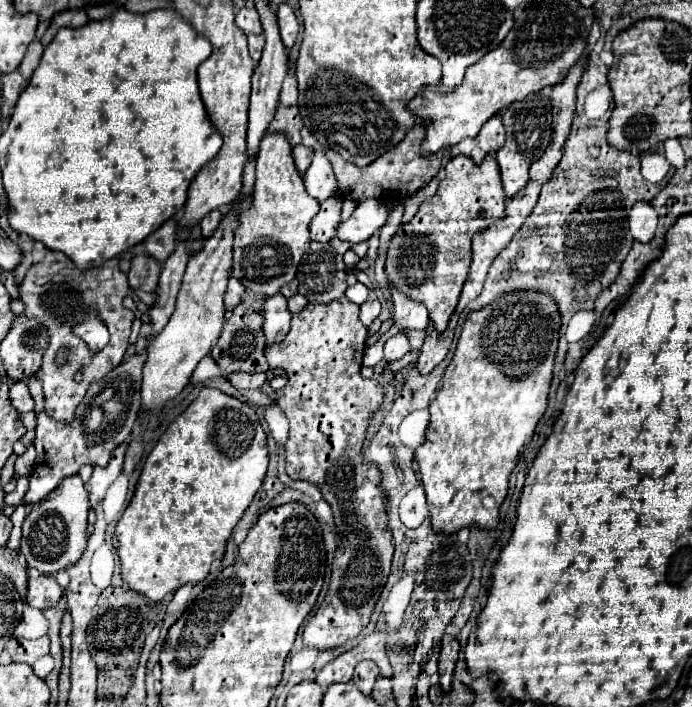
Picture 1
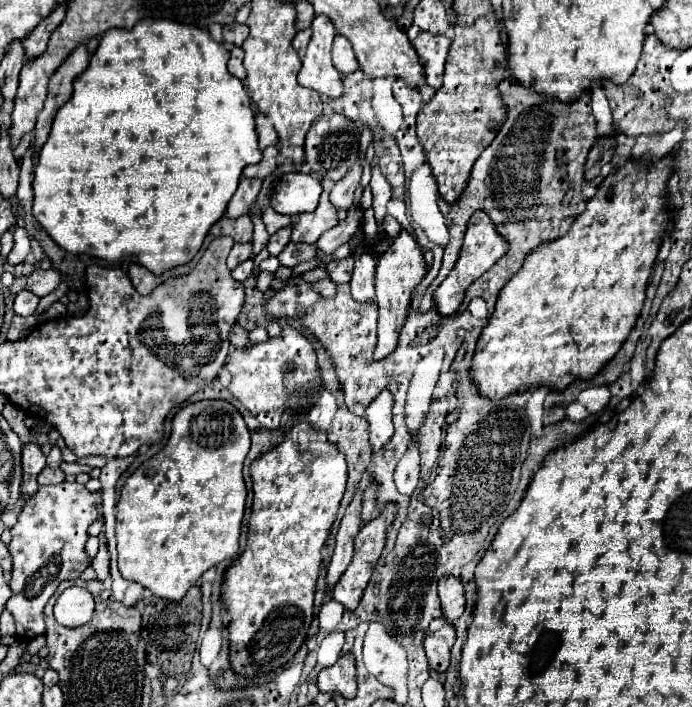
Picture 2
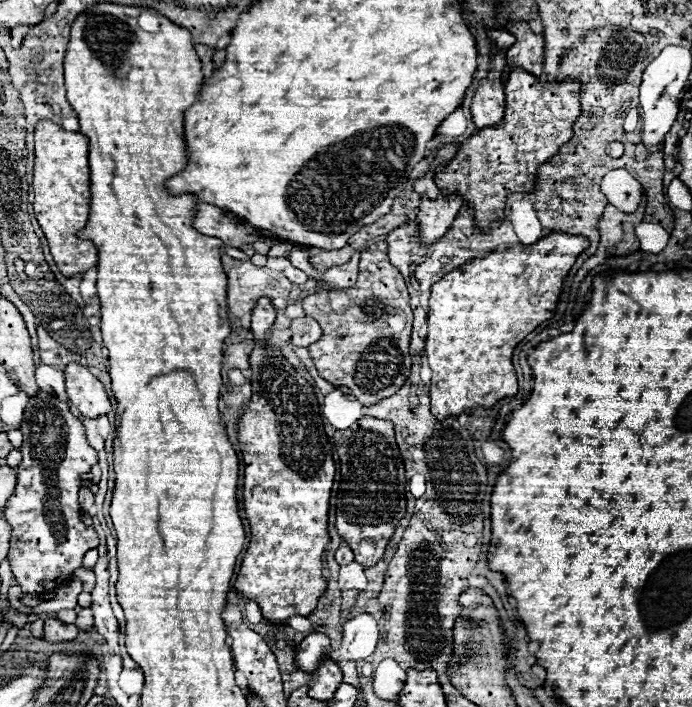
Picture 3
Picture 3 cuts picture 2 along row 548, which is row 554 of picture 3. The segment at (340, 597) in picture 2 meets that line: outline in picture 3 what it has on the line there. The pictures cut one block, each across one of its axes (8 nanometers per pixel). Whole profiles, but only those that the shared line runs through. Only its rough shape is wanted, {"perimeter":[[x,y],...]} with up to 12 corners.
{"perimeter":[[394,428],[334,434],[336,530],[374,566],[406,514]]}

